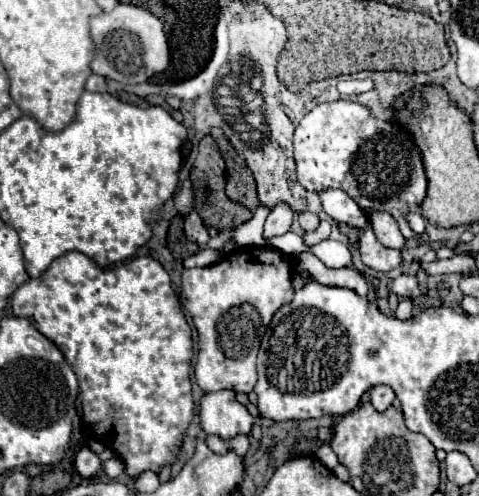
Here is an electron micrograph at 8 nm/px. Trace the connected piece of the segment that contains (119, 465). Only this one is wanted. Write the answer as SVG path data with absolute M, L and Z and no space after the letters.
M108 460L103 464L103 470L113 480L124 473L124 465L121 460Z

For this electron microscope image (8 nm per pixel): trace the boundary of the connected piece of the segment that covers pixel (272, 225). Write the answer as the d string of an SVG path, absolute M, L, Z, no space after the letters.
M286 203L276 205L270 211L270 215L268 215L266 223L264 223L264 239L268 241L272 237L284 235L290 229L290 225L292 225L292 211L290 211L290 207Z

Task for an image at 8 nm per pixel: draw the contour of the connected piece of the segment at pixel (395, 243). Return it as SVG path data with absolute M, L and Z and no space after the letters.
M372 211L370 213L370 223L372 223L374 235L378 237L378 241L384 247L390 247L390 249L402 249L404 247L406 239L400 233L398 223L396 223L396 219L390 213L386 213L386 211Z

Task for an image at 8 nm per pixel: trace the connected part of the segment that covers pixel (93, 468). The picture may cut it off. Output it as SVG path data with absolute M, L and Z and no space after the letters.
M82 447L78 451L78 455L76 455L76 471L82 477L86 477L86 479L94 477L100 471L100 467L102 467L102 461L90 447Z

